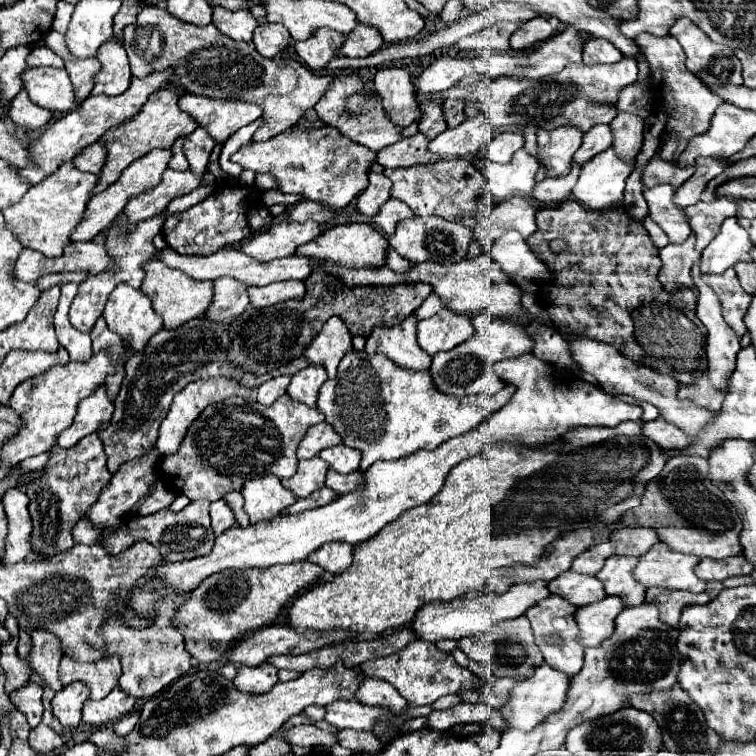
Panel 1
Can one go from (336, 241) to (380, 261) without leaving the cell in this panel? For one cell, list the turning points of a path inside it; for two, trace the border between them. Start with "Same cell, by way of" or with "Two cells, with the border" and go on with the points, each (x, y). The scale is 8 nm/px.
Same cell, by way of (342, 240)

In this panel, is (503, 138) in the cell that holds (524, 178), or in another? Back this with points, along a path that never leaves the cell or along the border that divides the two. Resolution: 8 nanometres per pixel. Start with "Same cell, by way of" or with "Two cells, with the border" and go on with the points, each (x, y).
Two cells, with the border (484, 163), (508, 164), (512, 160), (514, 153), (517, 153), (520, 149), (524, 148)

